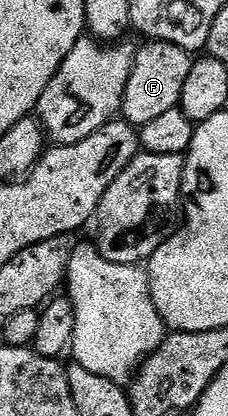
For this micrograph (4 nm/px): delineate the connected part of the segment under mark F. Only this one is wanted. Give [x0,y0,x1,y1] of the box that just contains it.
[120,41,194,127]

